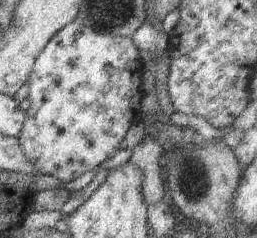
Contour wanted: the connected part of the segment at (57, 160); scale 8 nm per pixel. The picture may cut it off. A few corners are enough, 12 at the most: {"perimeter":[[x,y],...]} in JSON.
{"perimeter":[[79,18],[37,56],[18,137],[69,183],[141,120],[129,36]]}

